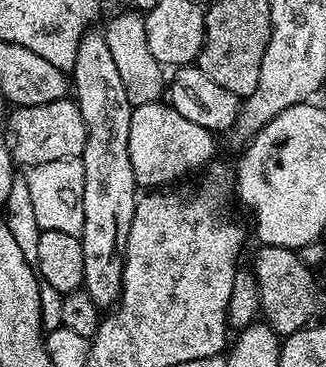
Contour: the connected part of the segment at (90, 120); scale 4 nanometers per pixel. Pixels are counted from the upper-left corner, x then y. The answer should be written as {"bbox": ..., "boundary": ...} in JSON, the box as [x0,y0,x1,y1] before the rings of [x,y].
{"bbox":[72,30,139,309],"boundary":[[[87,30],[82,36],[78,52],[76,53],[76,61],[72,68],[72,98],[80,109],[80,117],[84,117],[84,125],[86,126],[86,148],[82,154],[81,161],[84,165],[84,229],[80,236],[82,240],[82,248],[84,249],[84,281],[82,287],[88,293],[88,297],[92,297],[92,301],[100,309],[110,309],[118,302],[118,298],[122,295],[122,282],[124,281],[124,261],[126,260],[126,246],[128,245],[128,233],[132,229],[132,217],[134,216],[134,204],[136,202],[136,194],[139,190],[138,182],[134,179],[132,173],[132,157],[130,156],[130,130],[132,129],[132,113],[134,107],[130,102],[124,81],[120,77],[120,69],[116,69],[116,61],[112,61],[112,49],[108,45],[105,34],[100,30]]]}

